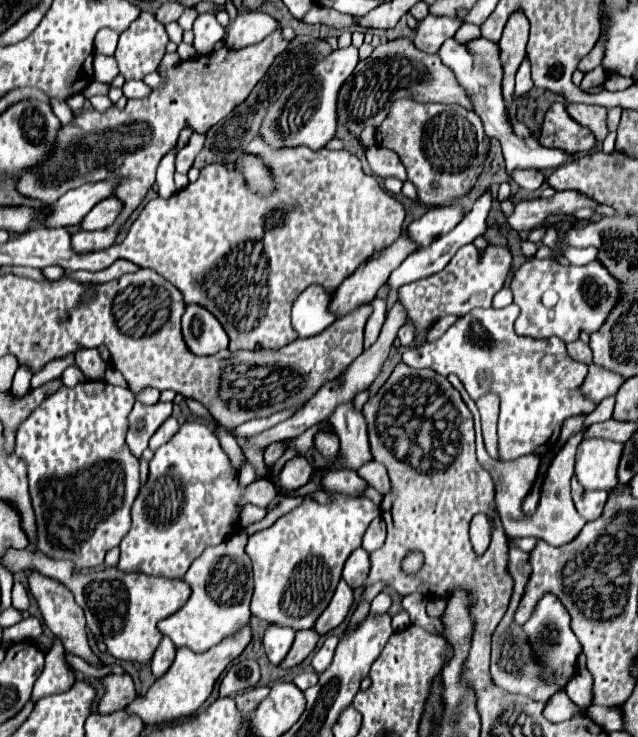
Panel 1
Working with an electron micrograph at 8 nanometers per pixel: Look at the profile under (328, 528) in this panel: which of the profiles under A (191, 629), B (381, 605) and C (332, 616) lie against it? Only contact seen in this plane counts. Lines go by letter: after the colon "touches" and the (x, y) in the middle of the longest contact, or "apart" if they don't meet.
A: touches (251, 573)
B: apart
C: touches (327, 604)

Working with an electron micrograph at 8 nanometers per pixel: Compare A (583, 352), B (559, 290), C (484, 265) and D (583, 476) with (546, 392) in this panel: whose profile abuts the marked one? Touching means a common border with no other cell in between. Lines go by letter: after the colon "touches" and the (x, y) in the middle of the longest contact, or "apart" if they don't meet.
A: touches (573, 358)
B: touches (529, 335)
C: touches (473, 309)
D: apart

